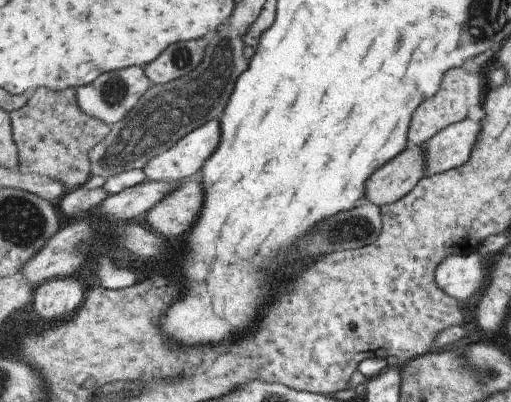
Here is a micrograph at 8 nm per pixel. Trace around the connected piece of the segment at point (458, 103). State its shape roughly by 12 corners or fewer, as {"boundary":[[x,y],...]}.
{"boundary":[[464,68],[444,72],[438,92],[412,114],[408,144],[422,146],[465,119],[482,80]]}

